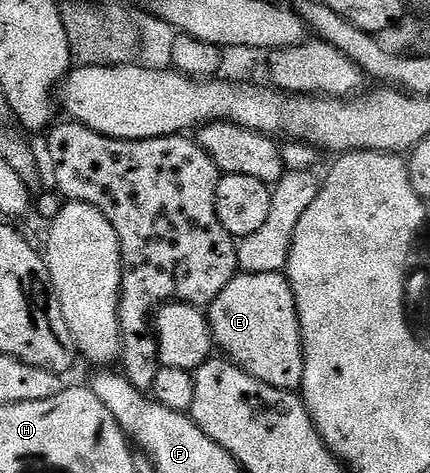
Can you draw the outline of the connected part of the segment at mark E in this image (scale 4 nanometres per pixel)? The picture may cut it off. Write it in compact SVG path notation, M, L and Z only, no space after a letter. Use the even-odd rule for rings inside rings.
M242 272L234 276L210 303L208 319L211 337L225 359L273 388L285 392L301 389L304 378L302 331L296 298L290 289L290 281L283 273Z

